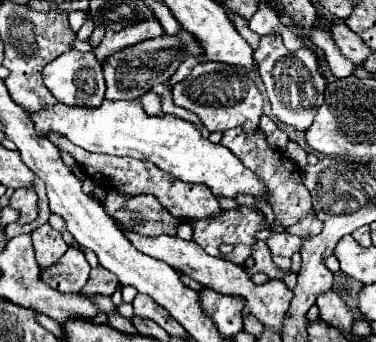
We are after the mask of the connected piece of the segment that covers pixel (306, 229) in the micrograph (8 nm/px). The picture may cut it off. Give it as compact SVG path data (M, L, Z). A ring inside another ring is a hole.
M306 215L300 223L288 227L286 231L292 233L292 235L298 235L298 237L302 237L302 239L306 239L308 235L318 235L320 229L322 229L322 223L318 221L318 217L316 217L316 215Z

